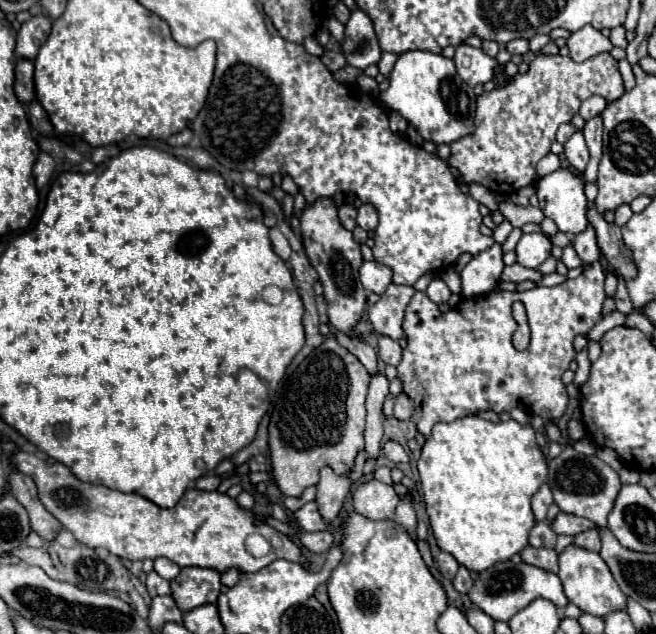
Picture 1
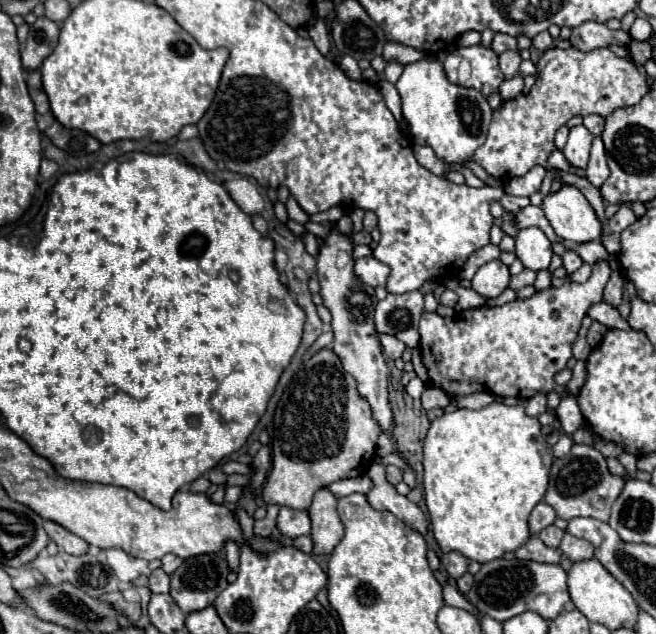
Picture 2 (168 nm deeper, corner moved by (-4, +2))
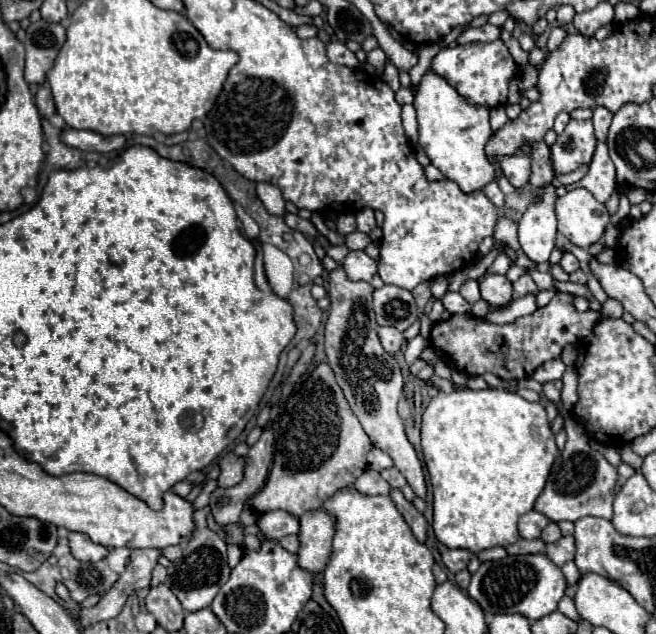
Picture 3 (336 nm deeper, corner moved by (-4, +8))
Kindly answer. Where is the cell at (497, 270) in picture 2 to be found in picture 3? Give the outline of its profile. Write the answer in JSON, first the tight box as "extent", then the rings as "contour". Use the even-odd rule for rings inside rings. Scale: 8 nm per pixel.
{"extent":[479,274,511,306],"contour":[[[487,274],[481,282],[479,282],[479,290],[481,290],[481,298],[487,300],[491,306],[503,306],[511,300],[511,282],[507,280],[507,276],[501,274]]]}

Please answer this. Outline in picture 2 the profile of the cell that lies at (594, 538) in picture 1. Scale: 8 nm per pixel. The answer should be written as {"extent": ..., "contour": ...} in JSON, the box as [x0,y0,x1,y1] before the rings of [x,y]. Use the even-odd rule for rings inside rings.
{"extent":[559,534,593,562],"contour":[[[565,534],[561,544],[559,544],[559,550],[571,560],[571,562],[579,562],[579,560],[589,560],[593,558],[593,546],[587,544],[587,540],[579,540],[571,534]]]}

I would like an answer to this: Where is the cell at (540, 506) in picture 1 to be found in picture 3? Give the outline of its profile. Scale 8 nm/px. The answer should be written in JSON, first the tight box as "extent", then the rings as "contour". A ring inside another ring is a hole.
{"extent":[519,510,549,538],"contour":[[[531,510],[519,518],[519,534],[521,538],[539,538],[541,530],[549,524],[549,518],[545,514],[539,514],[537,510]]]}

